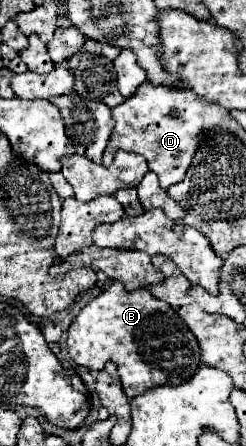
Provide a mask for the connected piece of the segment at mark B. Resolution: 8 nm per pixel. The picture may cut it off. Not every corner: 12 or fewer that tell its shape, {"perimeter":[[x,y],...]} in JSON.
{"perimeter":[[113,281],[67,333],[87,369],[113,361],[129,399],[183,383],[199,347],[147,289]]}

